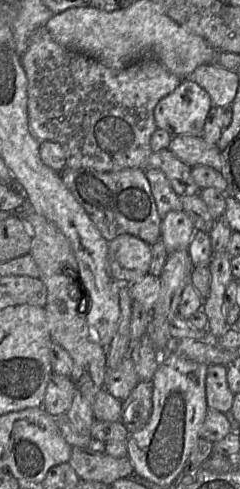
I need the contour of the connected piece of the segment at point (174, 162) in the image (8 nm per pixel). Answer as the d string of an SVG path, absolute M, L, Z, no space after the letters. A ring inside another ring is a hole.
M169 149L152 152L147 166L161 170L180 197L200 194L202 190L192 177L192 167L182 162Z

